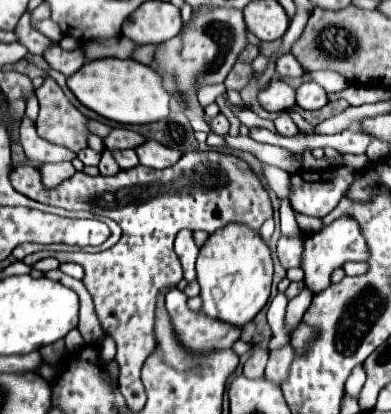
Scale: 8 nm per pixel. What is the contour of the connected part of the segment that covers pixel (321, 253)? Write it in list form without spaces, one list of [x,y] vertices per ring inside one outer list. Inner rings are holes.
[[[344,215],[344,217],[336,219],[334,223],[330,223],[328,227],[324,227],[322,231],[312,233],[310,237],[306,237],[304,265],[302,265],[302,269],[306,273],[304,281],[308,281],[308,287],[314,293],[318,293],[330,283],[330,273],[336,267],[342,267],[342,263],[346,263],[346,261],[366,261],[366,255],[368,255],[368,249],[364,245],[362,235],[360,235],[358,221],[350,215]]]

